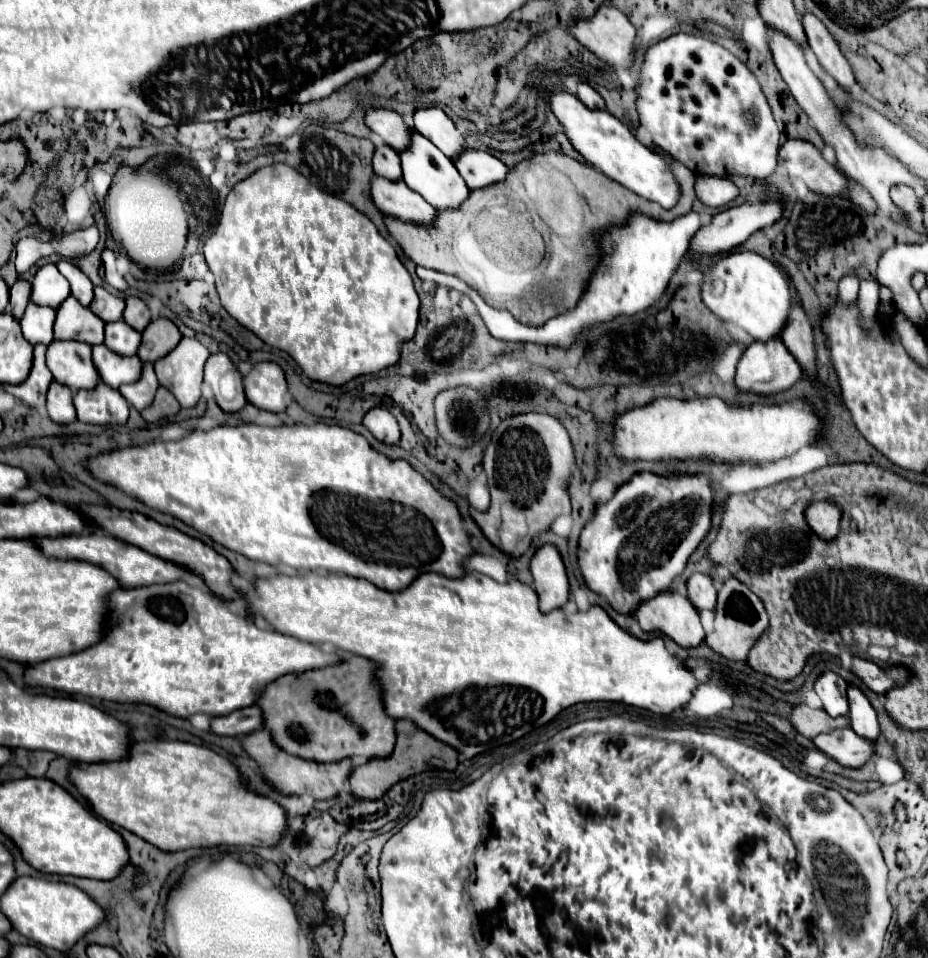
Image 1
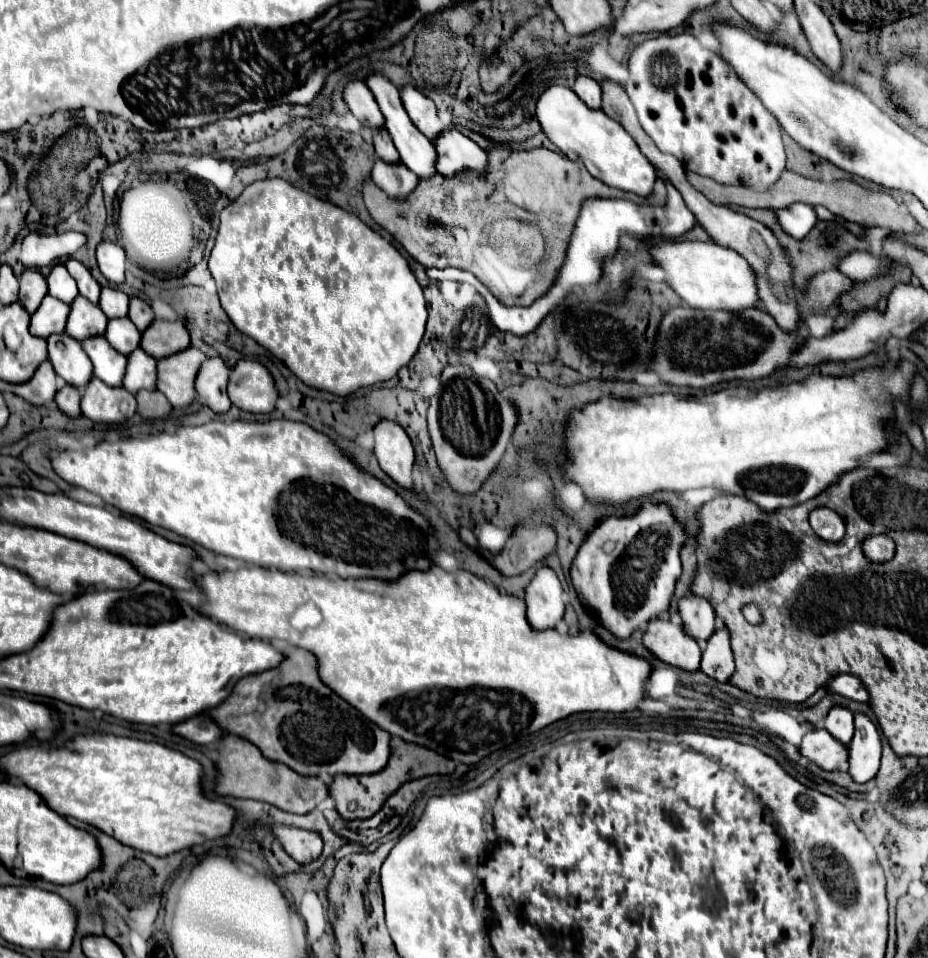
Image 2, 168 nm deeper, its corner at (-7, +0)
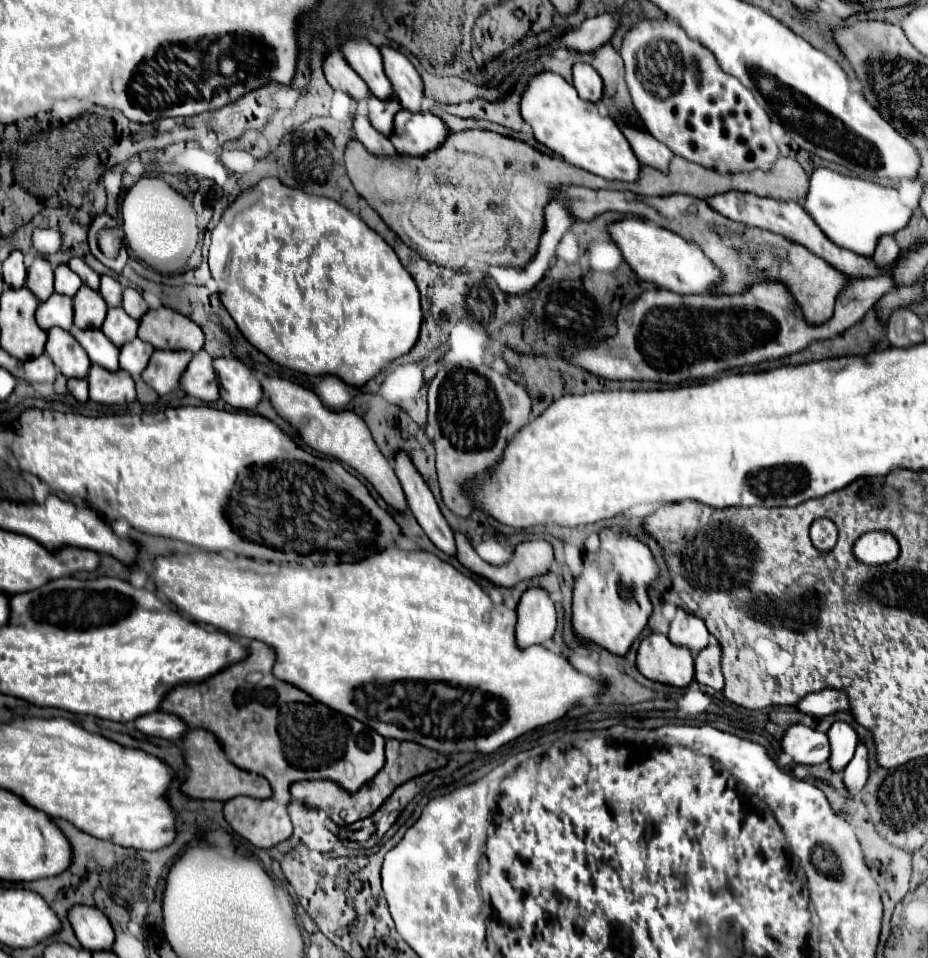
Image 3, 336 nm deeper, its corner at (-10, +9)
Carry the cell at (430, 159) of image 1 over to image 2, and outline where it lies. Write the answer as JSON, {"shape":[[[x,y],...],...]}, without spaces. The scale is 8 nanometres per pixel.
{"shape":[[[371,75],[371,77],[367,77],[365,83],[371,87],[377,103],[379,103],[383,115],[385,115],[385,129],[391,135],[391,139],[393,139],[399,155],[401,155],[401,163],[409,171],[413,171],[419,179],[435,177],[437,175],[437,159],[439,159],[439,155],[435,151],[435,145],[415,127],[415,123],[411,123],[411,119],[409,119],[409,115],[407,115],[407,111],[403,107],[399,89],[387,77],[383,77],[383,75]]]}

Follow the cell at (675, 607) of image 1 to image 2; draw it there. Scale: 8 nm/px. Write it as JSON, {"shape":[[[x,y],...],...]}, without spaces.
{"shape":[[[651,619],[643,643],[647,649],[651,649],[659,659],[663,659],[669,665],[693,671],[699,669],[701,661],[701,647],[697,639],[693,639],[685,627],[679,623],[671,623],[669,619]]]}

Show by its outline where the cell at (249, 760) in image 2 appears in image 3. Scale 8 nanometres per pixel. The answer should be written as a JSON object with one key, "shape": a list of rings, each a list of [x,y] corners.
{"shape":[[[188,730],[182,736],[182,748],[184,748],[184,762],[188,766],[188,774],[184,782],[180,784],[182,794],[194,800],[232,800],[236,796],[250,796],[250,798],[268,798],[270,786],[264,776],[250,774],[244,770],[238,770],[228,758],[222,754],[222,748],[218,746],[218,740],[206,732],[206,730]]]}

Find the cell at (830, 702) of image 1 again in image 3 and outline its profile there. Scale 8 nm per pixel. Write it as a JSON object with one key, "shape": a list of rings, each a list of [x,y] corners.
{"shape":[[[834,722],[832,728],[828,730],[828,740],[830,740],[830,758],[828,758],[830,770],[842,772],[854,756],[858,736],[852,726],[844,722]]]}

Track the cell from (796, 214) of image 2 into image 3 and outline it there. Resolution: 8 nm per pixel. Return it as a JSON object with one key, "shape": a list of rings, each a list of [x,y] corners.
{"shape":[[[828,168],[814,170],[804,206],[818,222],[822,232],[836,246],[842,246],[860,256],[872,256],[874,246],[882,236],[900,232],[908,226],[912,218],[912,208],[900,200],[896,188],[886,188],[868,180],[842,176]]]}

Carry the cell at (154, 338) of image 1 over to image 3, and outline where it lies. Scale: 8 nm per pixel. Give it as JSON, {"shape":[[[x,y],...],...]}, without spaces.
{"shape":[[[166,306],[158,310],[148,310],[140,318],[138,336],[152,346],[176,346],[156,350],[190,350],[196,354],[204,348],[204,334],[200,326],[184,314]]]}

